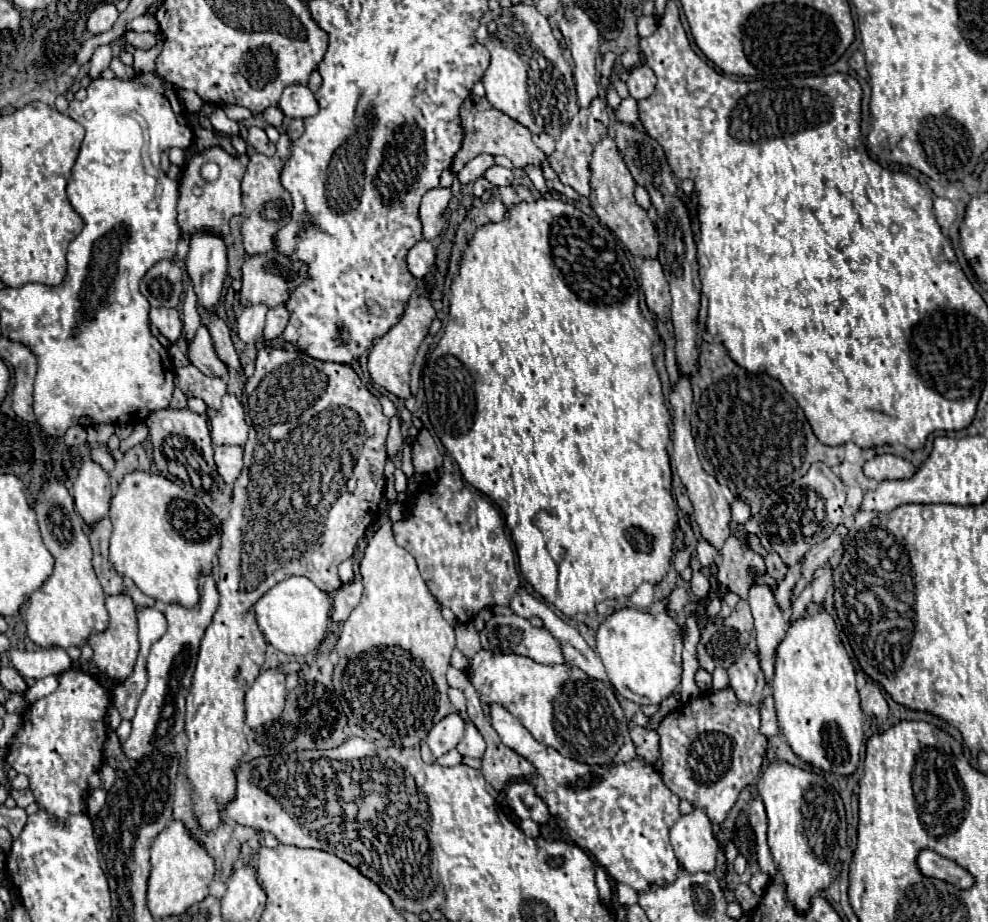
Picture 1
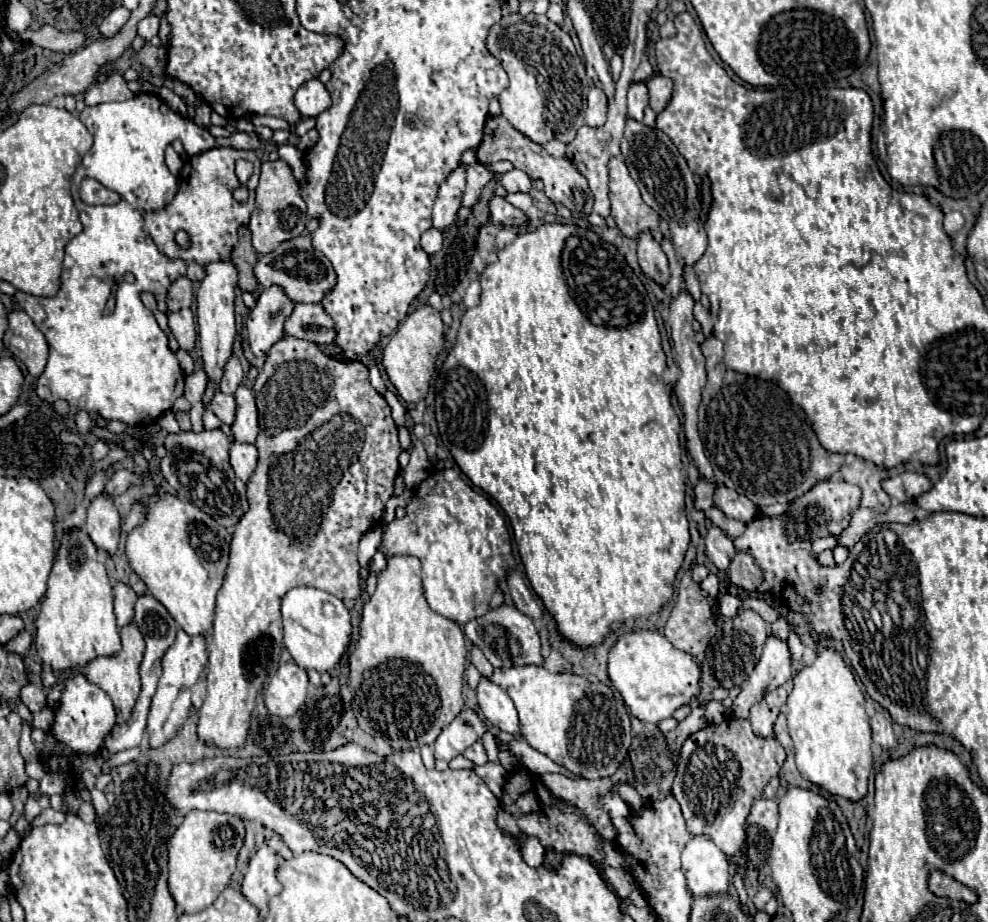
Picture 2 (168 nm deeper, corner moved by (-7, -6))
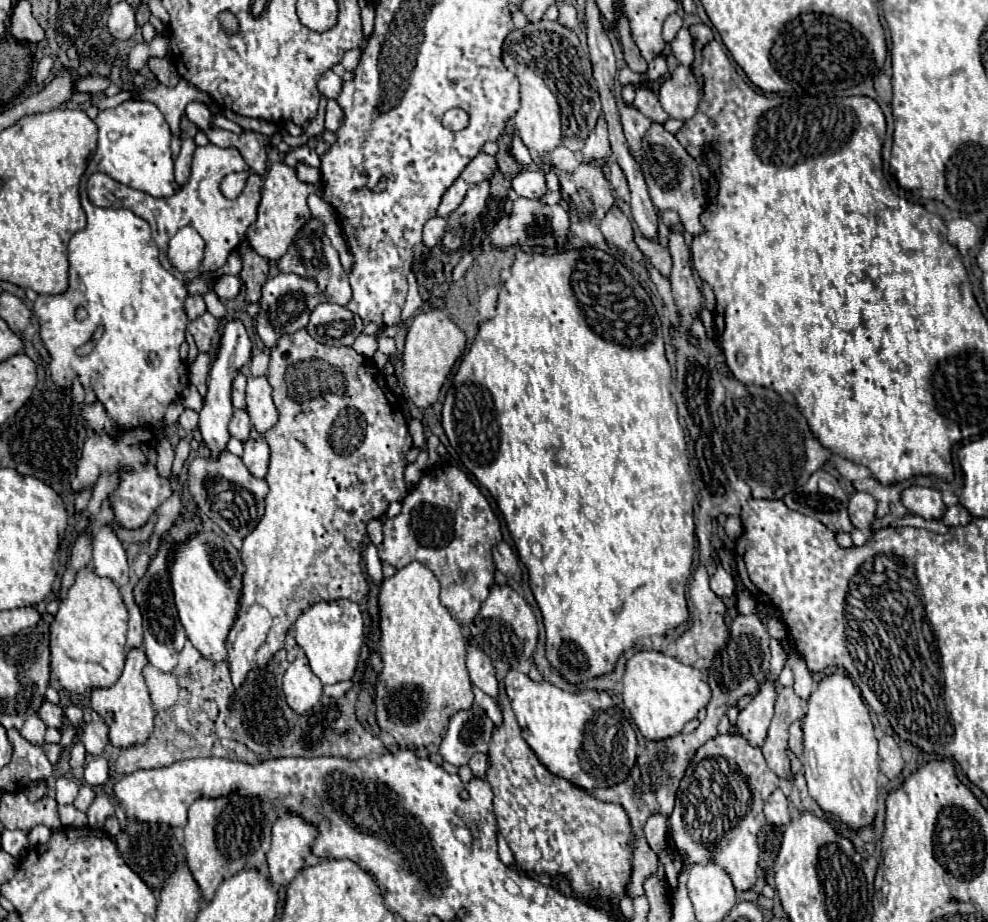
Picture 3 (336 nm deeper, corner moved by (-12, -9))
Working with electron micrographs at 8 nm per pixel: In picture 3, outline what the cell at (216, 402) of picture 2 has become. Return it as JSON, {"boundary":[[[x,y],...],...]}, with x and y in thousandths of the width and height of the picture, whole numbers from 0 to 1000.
{"boundary":[[[238,444],[238,450],[236,450],[234,461],[232,461],[232,470],[234,470],[234,474],[238,474],[238,476],[242,476],[242,478],[246,480],[246,478],[252,476],[254,465],[256,465],[256,461],[254,461],[254,454],[252,454],[250,446],[246,446],[246,444]]]}

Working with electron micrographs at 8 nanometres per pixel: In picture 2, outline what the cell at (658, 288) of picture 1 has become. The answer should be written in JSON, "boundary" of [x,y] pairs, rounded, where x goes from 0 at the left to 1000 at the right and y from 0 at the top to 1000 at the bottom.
{"boundary":[[[648,254],[646,258],[646,286],[650,295],[660,302],[666,310],[674,310],[678,304],[676,280],[670,273],[668,265],[658,254]]]}

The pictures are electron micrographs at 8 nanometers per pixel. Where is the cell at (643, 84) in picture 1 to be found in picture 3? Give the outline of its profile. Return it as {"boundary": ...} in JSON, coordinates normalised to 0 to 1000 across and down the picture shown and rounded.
{"boundary":[[[687,70],[681,81],[669,92],[667,110],[671,118],[687,131],[695,131],[705,123],[707,92],[697,73]]]}

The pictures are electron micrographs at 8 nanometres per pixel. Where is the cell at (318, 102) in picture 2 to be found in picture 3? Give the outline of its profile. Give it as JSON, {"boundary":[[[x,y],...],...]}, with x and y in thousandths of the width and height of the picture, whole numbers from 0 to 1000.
{"boundary":[[[335,75],[329,77],[329,81],[325,81],[325,86],[323,86],[323,99],[331,107],[339,107],[345,101],[345,94],[347,94],[347,86],[343,81],[339,81]]]}

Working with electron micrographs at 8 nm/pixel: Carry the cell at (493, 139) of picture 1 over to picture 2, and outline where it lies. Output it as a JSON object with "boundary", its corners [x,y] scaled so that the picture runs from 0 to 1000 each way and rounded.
{"boundary":[[[494,126],[492,137],[490,137],[490,150],[482,163],[482,171],[486,178],[516,174],[520,178],[520,182],[530,184],[538,195],[549,193],[551,208],[559,219],[567,219],[579,230],[597,228],[599,208],[595,204],[593,193],[579,180],[579,176],[575,171],[561,171],[555,165],[551,165],[551,161],[547,156],[534,152],[534,148],[530,148],[528,143],[518,139],[518,134],[514,134],[514,130],[510,126]]]}

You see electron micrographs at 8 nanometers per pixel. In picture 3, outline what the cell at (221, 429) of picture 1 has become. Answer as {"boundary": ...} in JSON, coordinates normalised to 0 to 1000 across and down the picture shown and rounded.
{"boundary":[[[252,409],[250,415],[250,448],[254,452],[256,463],[262,470],[272,467],[280,459],[280,441],[276,437],[276,420],[270,409]]]}

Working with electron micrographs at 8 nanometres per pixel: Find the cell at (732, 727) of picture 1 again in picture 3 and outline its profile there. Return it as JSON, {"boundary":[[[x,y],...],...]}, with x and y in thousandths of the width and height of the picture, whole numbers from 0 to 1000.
{"boundary":[[[726,797],[716,804],[697,828],[689,851],[685,856],[683,877],[677,886],[679,906],[689,925],[691,934],[697,938],[703,936],[730,936],[730,940],[740,951],[746,966],[758,966],[766,956],[766,934],[768,934],[768,916],[766,903],[774,895],[772,871],[776,864],[788,854],[790,845],[776,832],[768,812],[760,810],[750,797]]]}

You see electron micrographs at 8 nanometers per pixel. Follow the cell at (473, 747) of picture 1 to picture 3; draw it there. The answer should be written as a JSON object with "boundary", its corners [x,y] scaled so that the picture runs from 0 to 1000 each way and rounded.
{"boundary":[[[483,817],[483,819],[479,819],[477,821],[477,825],[475,825],[475,832],[477,832],[477,836],[479,836],[479,841],[481,843],[491,843],[491,836],[493,836],[493,819],[491,817]]]}

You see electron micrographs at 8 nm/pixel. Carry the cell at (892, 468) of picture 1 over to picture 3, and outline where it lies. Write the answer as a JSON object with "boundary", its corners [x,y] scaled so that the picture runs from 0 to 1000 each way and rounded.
{"boundary":[[[924,526],[924,528],[914,533],[912,543],[920,552],[922,559],[930,559],[938,565],[952,563],[956,552],[959,552],[954,541],[952,541],[952,535],[948,530],[940,530],[940,528]]]}

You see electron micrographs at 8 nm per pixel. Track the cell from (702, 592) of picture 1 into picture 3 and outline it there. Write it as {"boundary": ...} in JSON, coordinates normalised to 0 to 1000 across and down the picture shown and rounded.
{"boundary":[[[732,615],[726,617],[726,621],[720,626],[720,639],[724,641],[726,648],[740,648],[742,639],[744,639],[742,626]]]}

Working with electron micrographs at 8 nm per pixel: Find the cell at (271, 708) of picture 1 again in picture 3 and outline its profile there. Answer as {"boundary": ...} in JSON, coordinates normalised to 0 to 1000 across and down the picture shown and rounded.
{"boundary":[[[303,710],[288,728],[286,752],[293,767],[301,773],[313,771],[325,758],[327,743],[317,732],[317,728],[313,728],[313,717],[309,715],[309,710]]]}

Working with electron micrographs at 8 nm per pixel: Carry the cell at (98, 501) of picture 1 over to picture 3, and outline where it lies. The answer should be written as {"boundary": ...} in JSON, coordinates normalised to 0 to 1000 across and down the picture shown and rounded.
{"boundary":[[[110,569],[100,572],[94,582],[94,615],[98,624],[112,628],[118,637],[131,630],[131,613],[129,602],[122,587],[114,580]]]}

